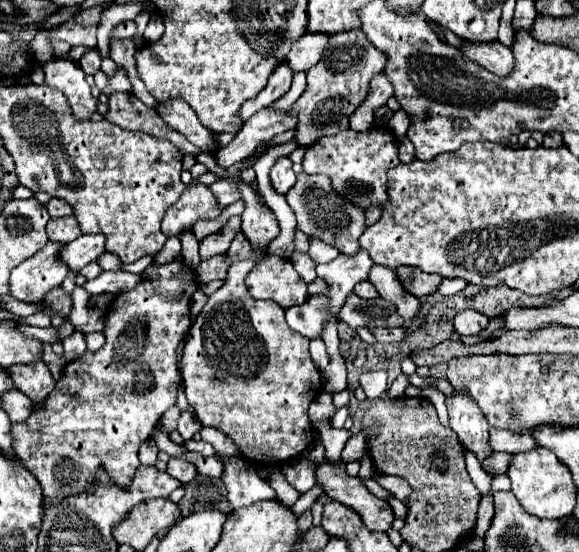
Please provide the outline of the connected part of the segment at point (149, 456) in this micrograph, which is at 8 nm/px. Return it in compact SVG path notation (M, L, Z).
M147 440L147 442L143 442L143 446L139 448L139 460L141 460L141 464L145 464L145 466L151 466L151 464L155 464L157 462L157 446L155 446L155 442L151 442L151 440Z

